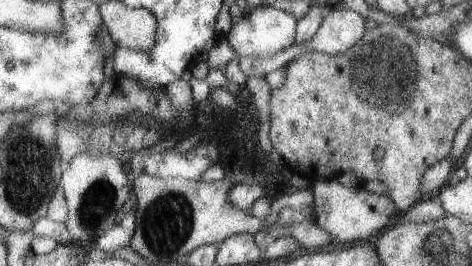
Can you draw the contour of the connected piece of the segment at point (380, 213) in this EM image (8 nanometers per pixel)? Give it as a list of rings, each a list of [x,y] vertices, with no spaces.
[[[337,179],[318,180],[313,182],[314,193],[314,219],[317,225],[332,236],[335,241],[345,243],[366,243],[379,231],[385,229],[394,217],[399,213],[394,201],[385,193],[370,192],[363,186],[348,188],[341,185]]]

